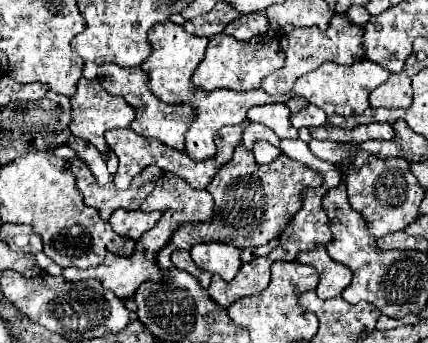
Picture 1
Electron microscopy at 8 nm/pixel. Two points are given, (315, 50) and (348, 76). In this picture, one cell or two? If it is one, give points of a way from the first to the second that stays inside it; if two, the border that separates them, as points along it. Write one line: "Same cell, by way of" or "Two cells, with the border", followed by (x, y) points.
Two cells, with the border (292, 95), (291, 92), (298, 77), (317, 69), (322, 63), (329, 61), (341, 66), (348, 66), (359, 63), (365, 58)

